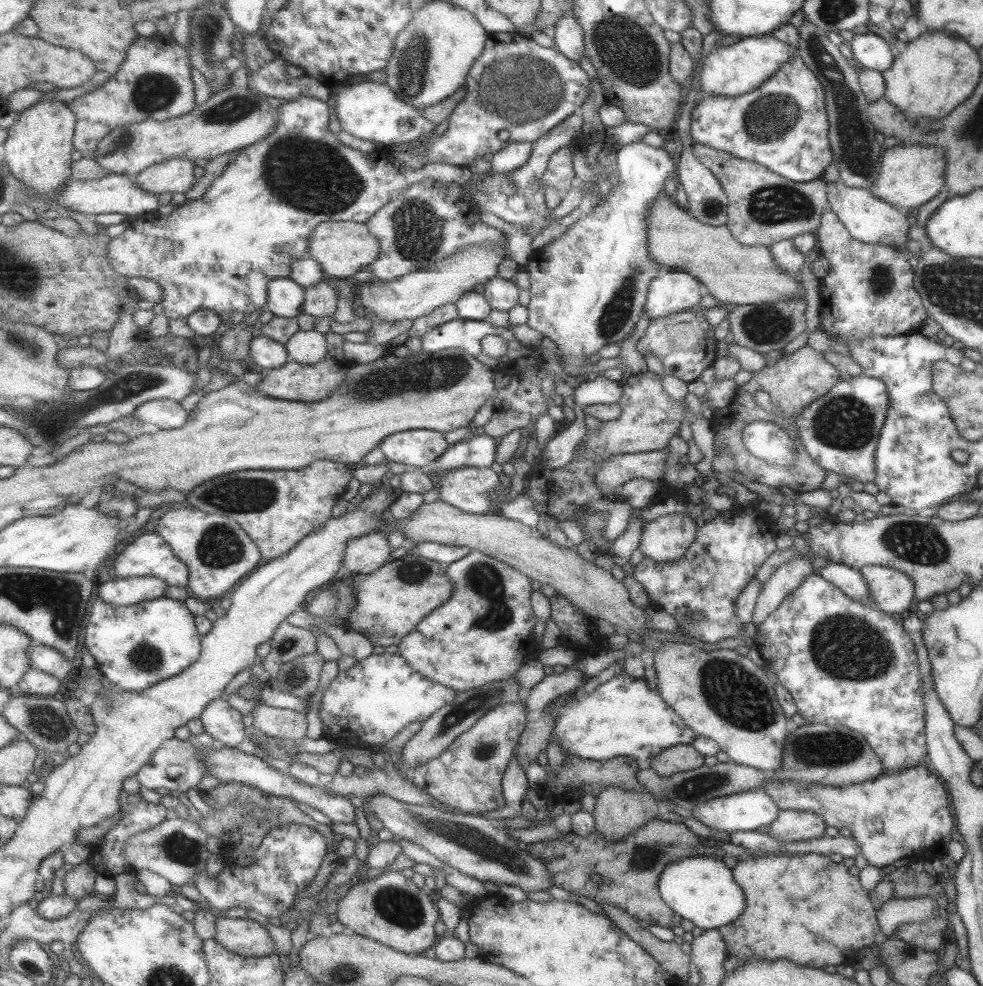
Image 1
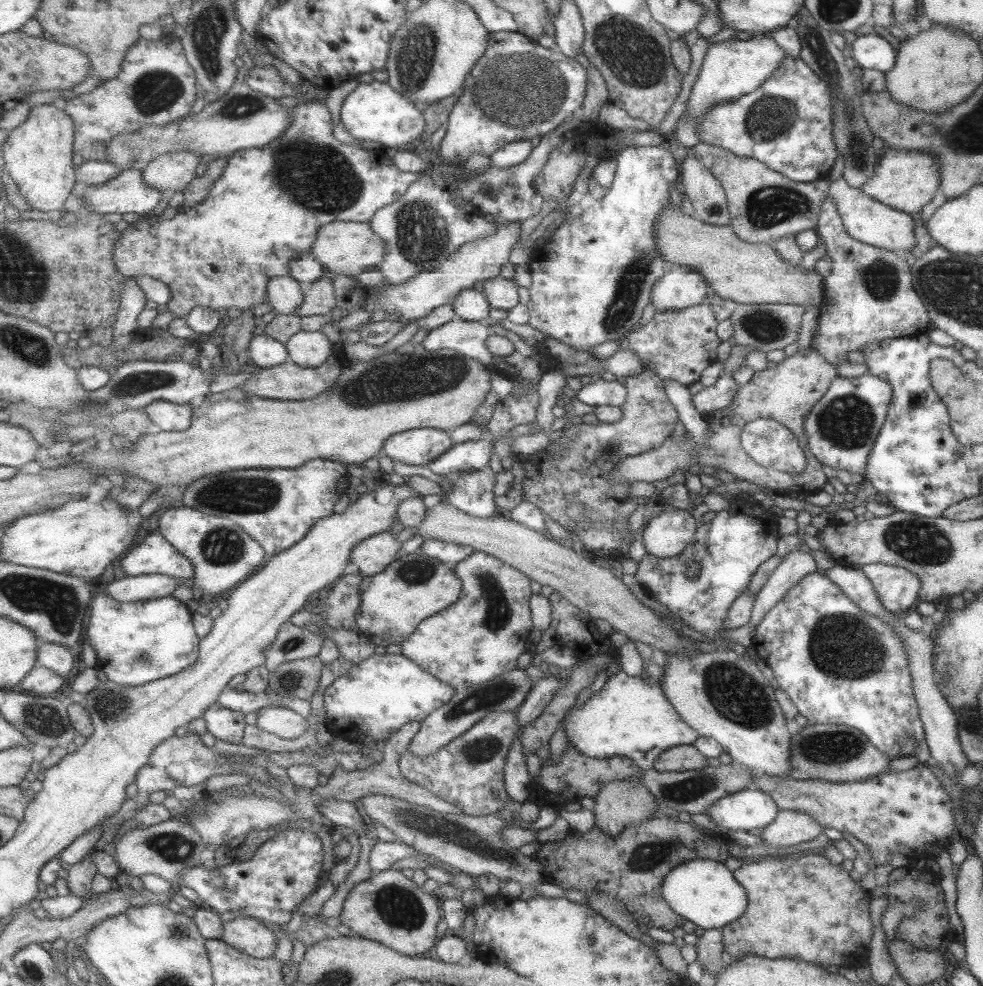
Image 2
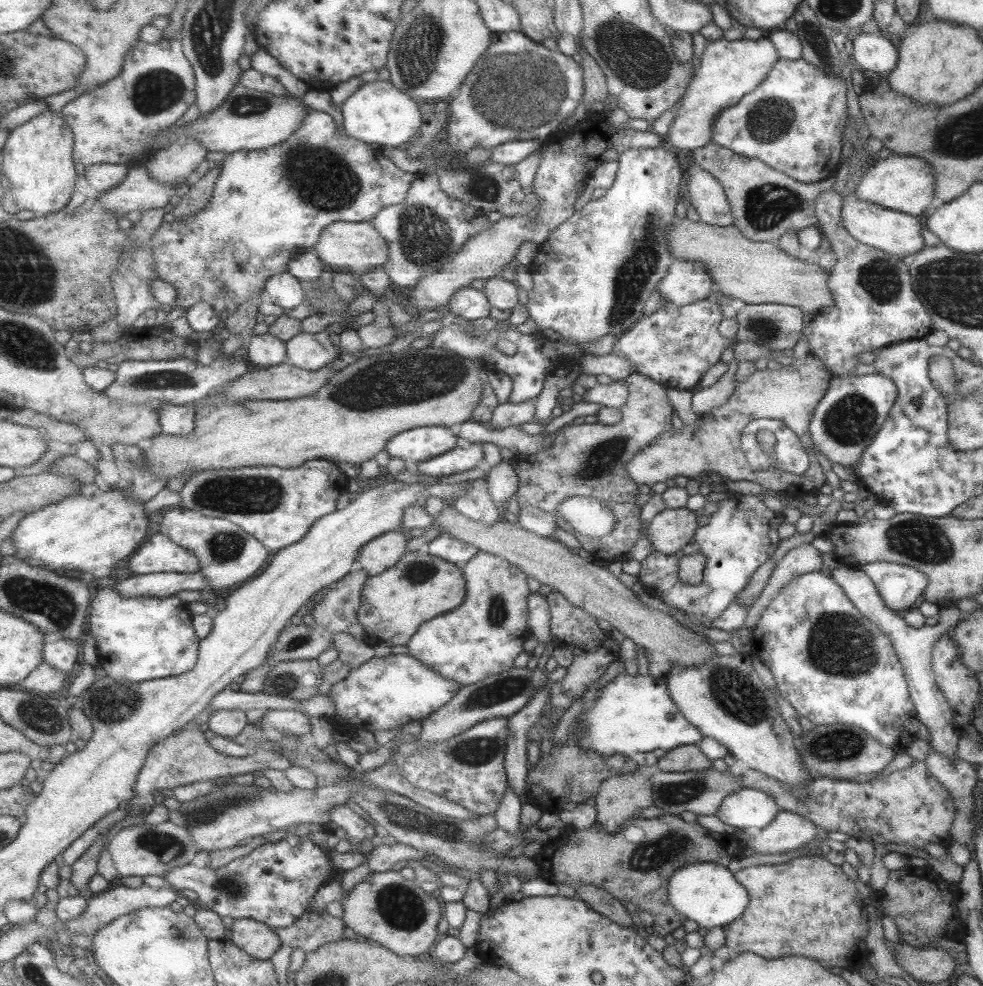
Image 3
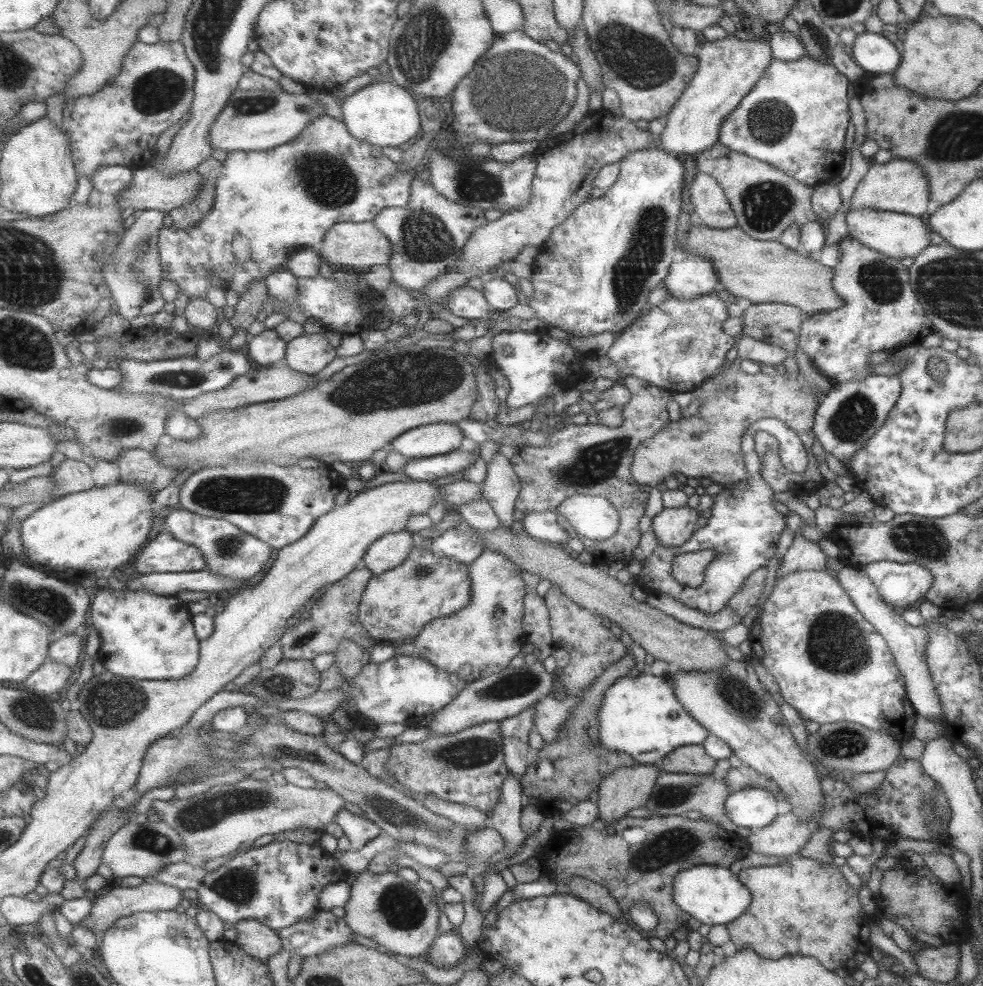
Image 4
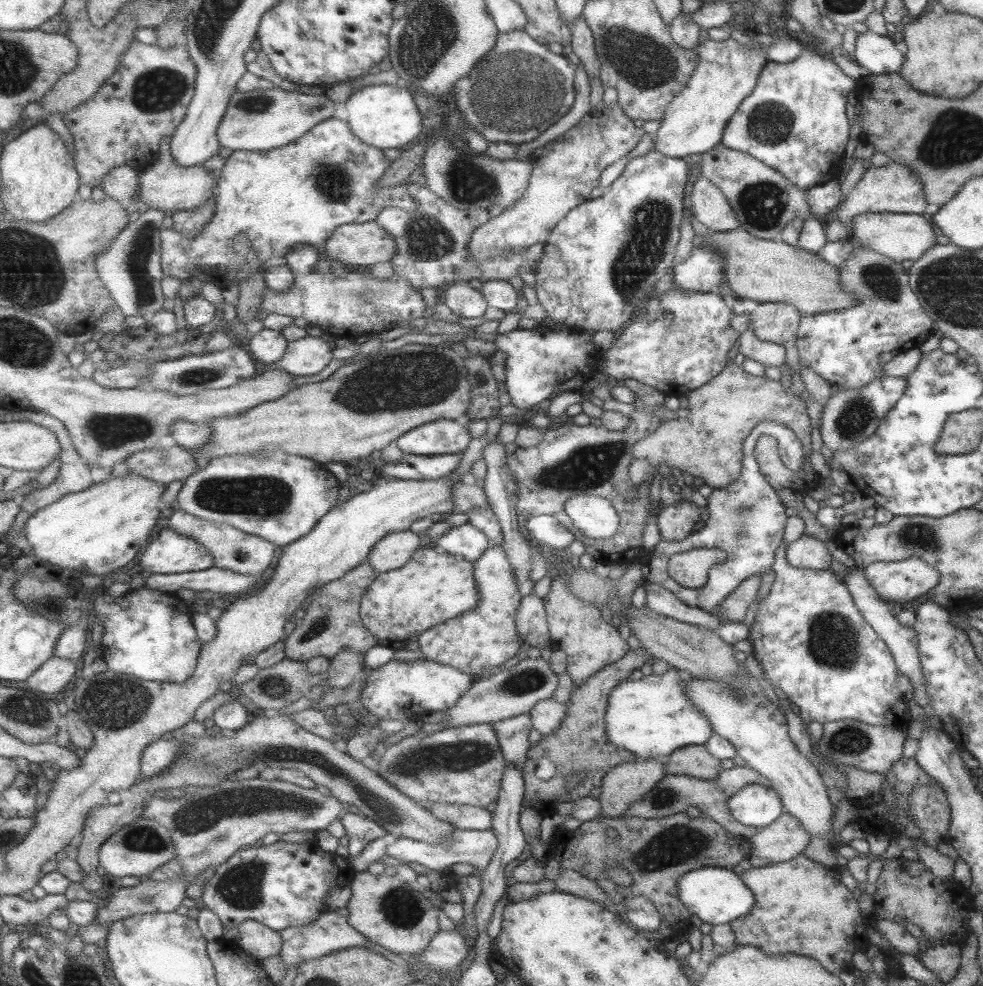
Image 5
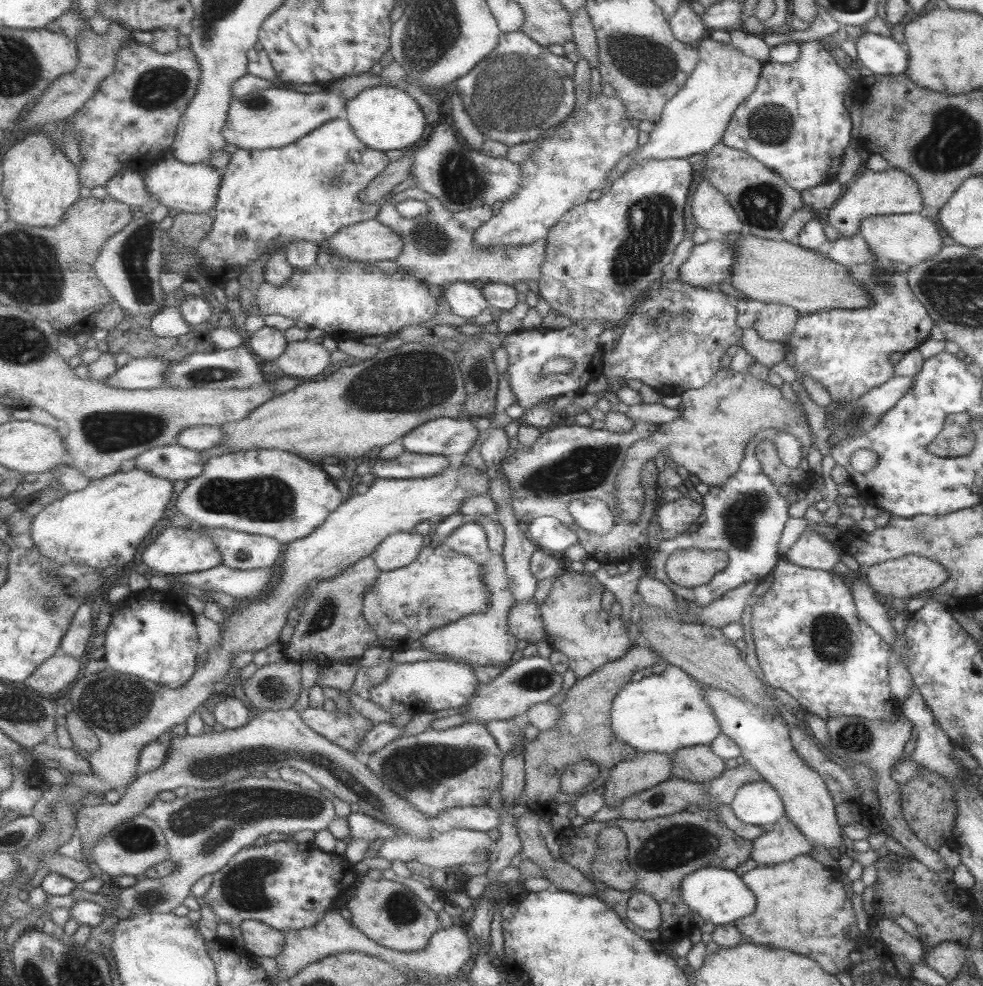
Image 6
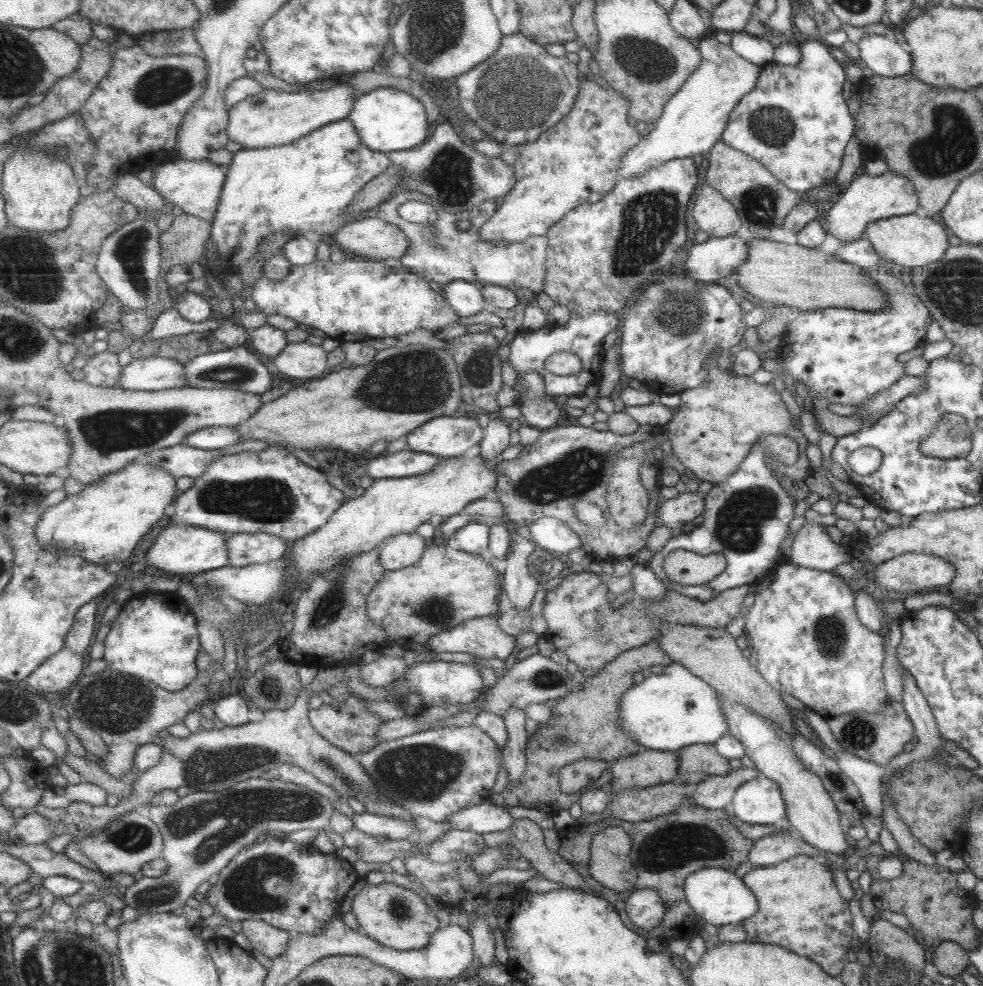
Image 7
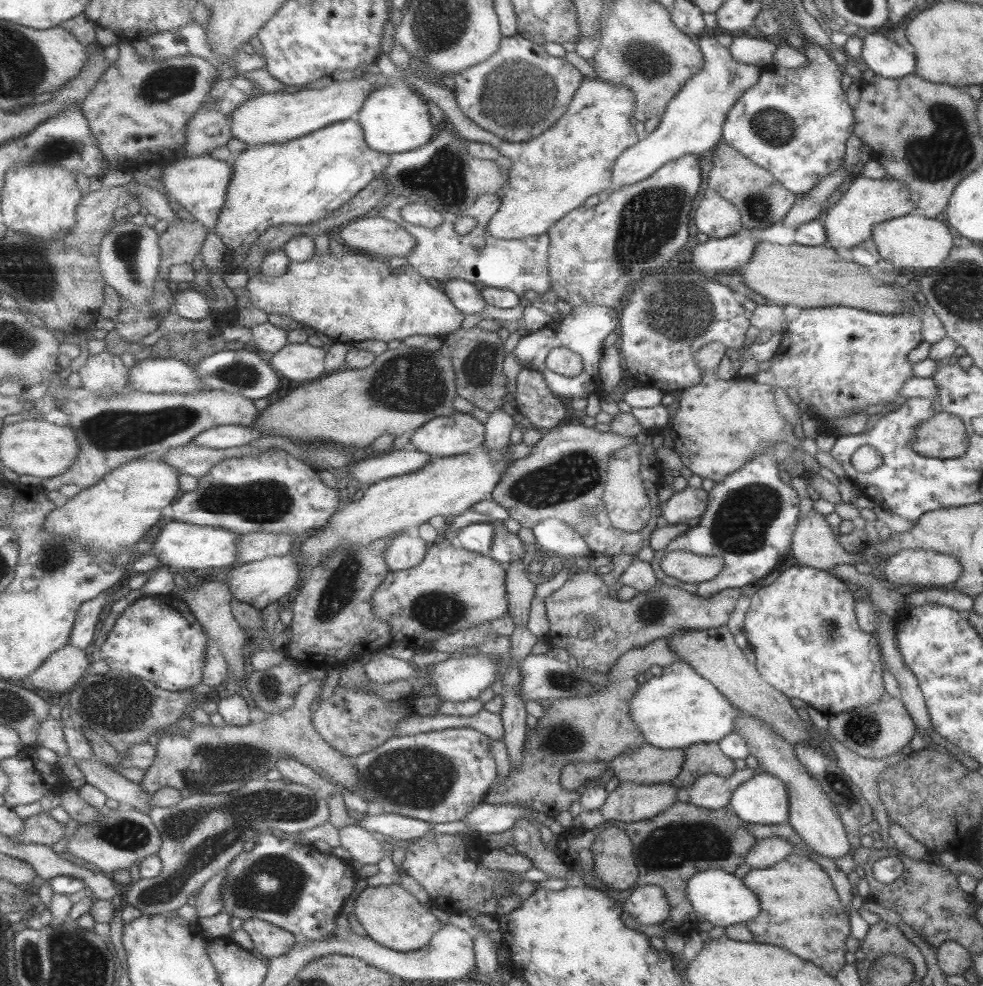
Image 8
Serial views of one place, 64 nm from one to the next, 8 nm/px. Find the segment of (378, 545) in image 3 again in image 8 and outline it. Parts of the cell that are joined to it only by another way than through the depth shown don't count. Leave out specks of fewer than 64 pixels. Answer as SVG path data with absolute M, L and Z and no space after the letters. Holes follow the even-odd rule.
M407 534L397 535L387 548L387 565L391 571L409 570L425 560L431 544L421 538L411 538Z

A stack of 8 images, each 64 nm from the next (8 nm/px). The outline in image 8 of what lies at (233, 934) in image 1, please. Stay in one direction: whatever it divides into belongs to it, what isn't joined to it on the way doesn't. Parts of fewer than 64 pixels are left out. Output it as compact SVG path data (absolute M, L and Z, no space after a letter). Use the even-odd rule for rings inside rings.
M263 919L243 920L242 928L251 935L256 948L269 960L286 955L296 943L294 932Z

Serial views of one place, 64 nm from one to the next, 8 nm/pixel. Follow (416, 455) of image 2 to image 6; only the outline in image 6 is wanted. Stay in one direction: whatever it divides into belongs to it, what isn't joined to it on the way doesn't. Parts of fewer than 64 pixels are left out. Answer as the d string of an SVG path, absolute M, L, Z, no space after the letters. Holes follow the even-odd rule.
M443 416L406 434L402 437L402 446L417 454L443 455L458 459L471 450L481 433L483 432L476 427L475 417Z

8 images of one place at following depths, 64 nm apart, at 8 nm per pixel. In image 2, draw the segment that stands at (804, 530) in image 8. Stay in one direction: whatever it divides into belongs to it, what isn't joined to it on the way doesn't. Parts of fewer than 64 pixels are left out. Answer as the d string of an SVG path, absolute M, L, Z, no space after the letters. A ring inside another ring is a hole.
M794 549L785 555L763 587L755 594L748 624L759 624L765 613L779 603L785 592L793 588L803 577L815 572L815 560L809 553Z

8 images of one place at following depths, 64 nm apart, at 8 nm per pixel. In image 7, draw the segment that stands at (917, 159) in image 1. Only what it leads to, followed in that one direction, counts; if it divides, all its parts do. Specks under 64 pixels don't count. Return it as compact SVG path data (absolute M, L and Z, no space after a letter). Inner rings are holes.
M889 171L879 174L879 176L864 173L857 176L852 183L834 197L832 205L827 210L825 222L827 222L827 230L831 236L839 241L851 242L864 236L867 223L890 216L919 212L918 198L907 178Z

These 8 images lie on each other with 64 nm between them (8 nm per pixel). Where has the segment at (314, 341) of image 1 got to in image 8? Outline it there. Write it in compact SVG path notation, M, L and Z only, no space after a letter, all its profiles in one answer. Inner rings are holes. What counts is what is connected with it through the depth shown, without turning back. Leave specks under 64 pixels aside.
M307 342L289 343L270 356L275 370L289 380L315 381L325 376L325 350Z

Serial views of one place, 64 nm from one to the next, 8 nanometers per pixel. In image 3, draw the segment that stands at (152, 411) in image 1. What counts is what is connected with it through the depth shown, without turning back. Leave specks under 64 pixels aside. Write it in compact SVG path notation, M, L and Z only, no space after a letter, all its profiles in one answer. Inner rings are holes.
M165 403L160 410L162 432L170 435L186 435L195 430L197 403L176 405Z

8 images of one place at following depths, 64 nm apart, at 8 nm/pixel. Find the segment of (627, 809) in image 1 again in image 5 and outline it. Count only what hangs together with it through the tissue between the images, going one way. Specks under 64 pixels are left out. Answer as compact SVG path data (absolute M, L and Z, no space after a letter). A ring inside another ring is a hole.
M664 758L634 759L614 766L601 779L600 814L615 818L643 798L665 775Z

